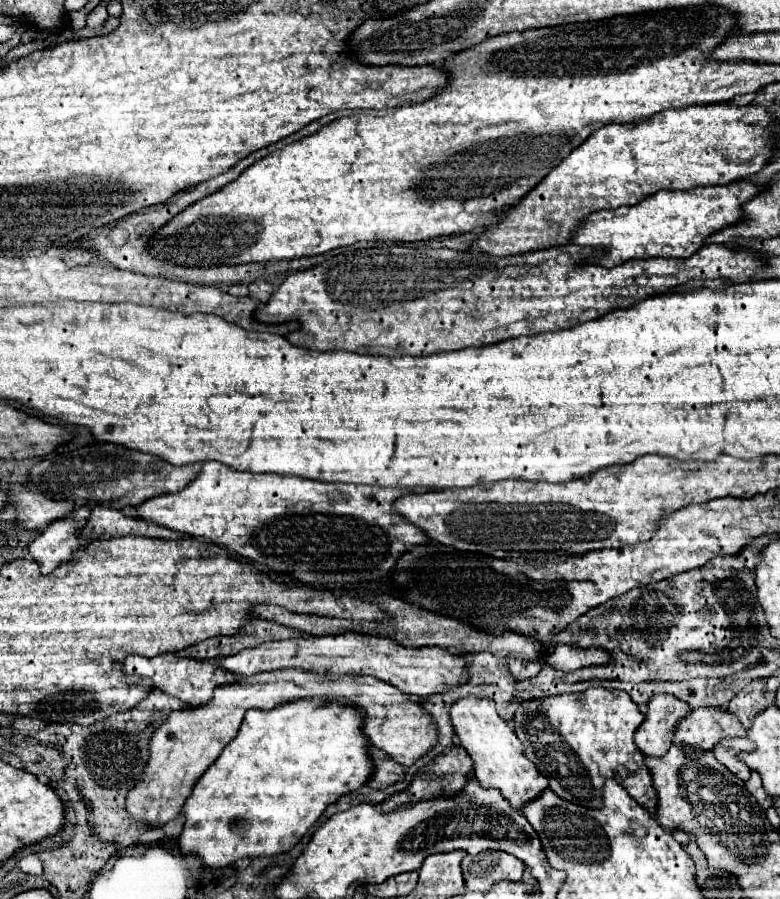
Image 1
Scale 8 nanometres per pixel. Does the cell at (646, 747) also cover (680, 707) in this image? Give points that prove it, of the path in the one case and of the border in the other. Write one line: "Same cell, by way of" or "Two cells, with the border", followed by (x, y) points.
Same cell, by way of (650, 747)

